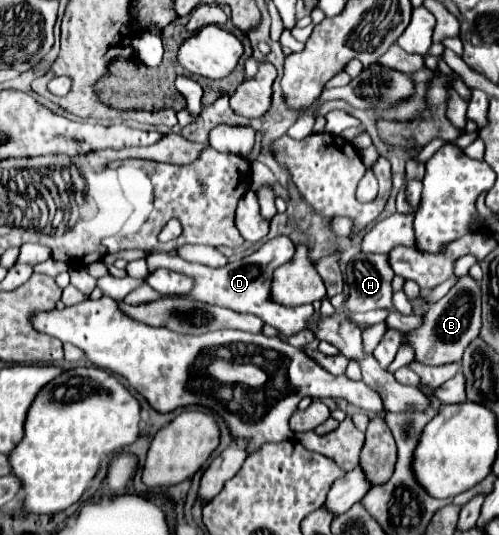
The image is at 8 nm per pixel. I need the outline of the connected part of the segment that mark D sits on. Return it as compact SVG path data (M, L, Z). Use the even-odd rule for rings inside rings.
M275 237L275 239L267 241L261 249L251 253L249 257L229 261L225 267L219 267L219 269L199 265L199 263L187 263L179 255L169 255L169 253L149 255L147 267L149 267L149 273L153 273L157 269L171 269L175 273L191 277L193 279L193 289L189 291L191 299L211 303L211 305L219 305L219 307L229 307L231 311L237 311L237 313L255 315L263 323L275 327L279 331L279 335L287 339L287 337L303 331L309 325L309 319L313 317L313 305L277 307L277 303L273 303L269 299L269 279L273 275L273 269L287 263L293 257L293 253L295 253L295 247L293 247L289 237Z

